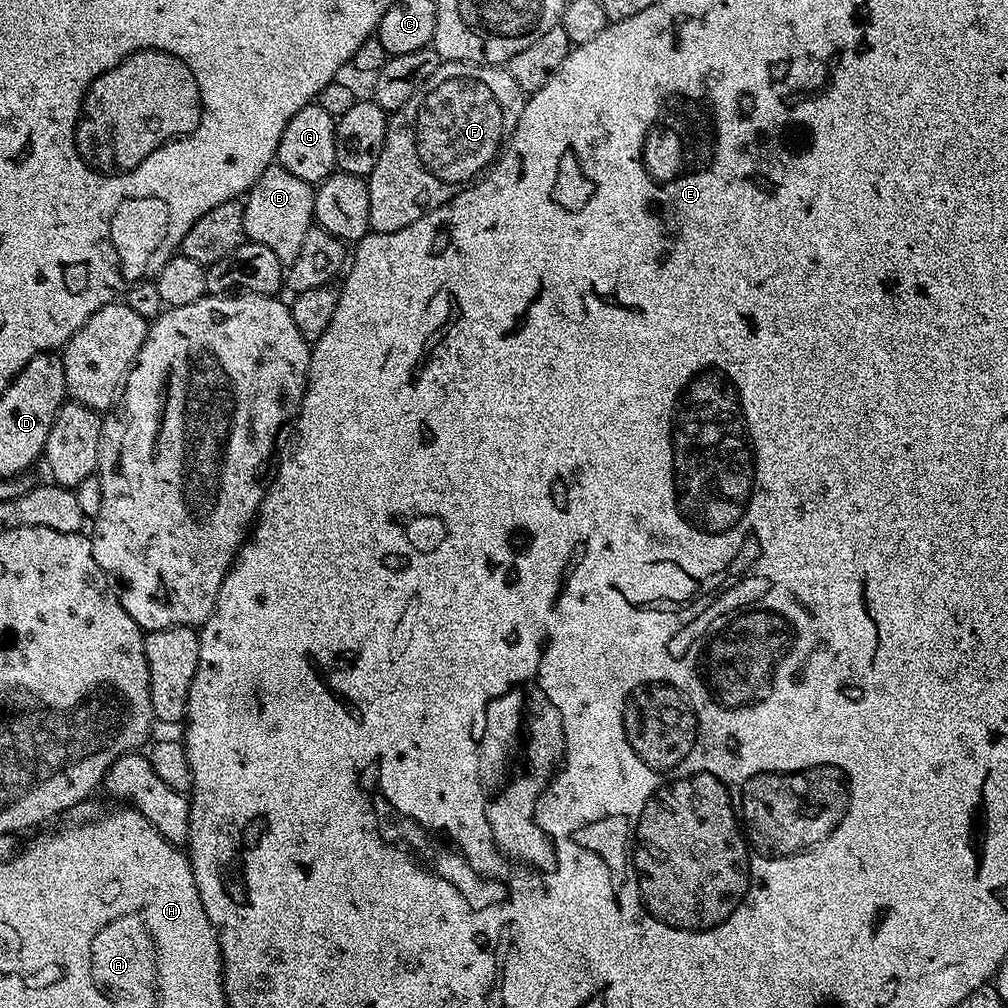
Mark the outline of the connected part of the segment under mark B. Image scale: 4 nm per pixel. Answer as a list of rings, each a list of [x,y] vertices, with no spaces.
[[[275,162],[268,165],[264,172],[254,182],[254,186],[248,189],[244,200],[244,234],[251,243],[267,246],[269,250],[274,250],[278,258],[284,261],[285,265],[294,262],[298,258],[298,250],[302,250],[302,241],[306,234],[314,227],[314,198],[316,188],[311,184],[302,182],[302,178],[290,174],[290,170],[283,168],[281,164]]]

